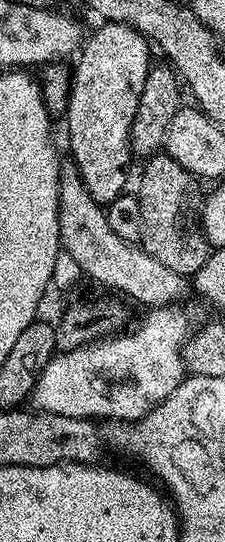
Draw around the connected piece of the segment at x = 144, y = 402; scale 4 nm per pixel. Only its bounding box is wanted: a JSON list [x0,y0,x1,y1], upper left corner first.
[30,304,190,421]

